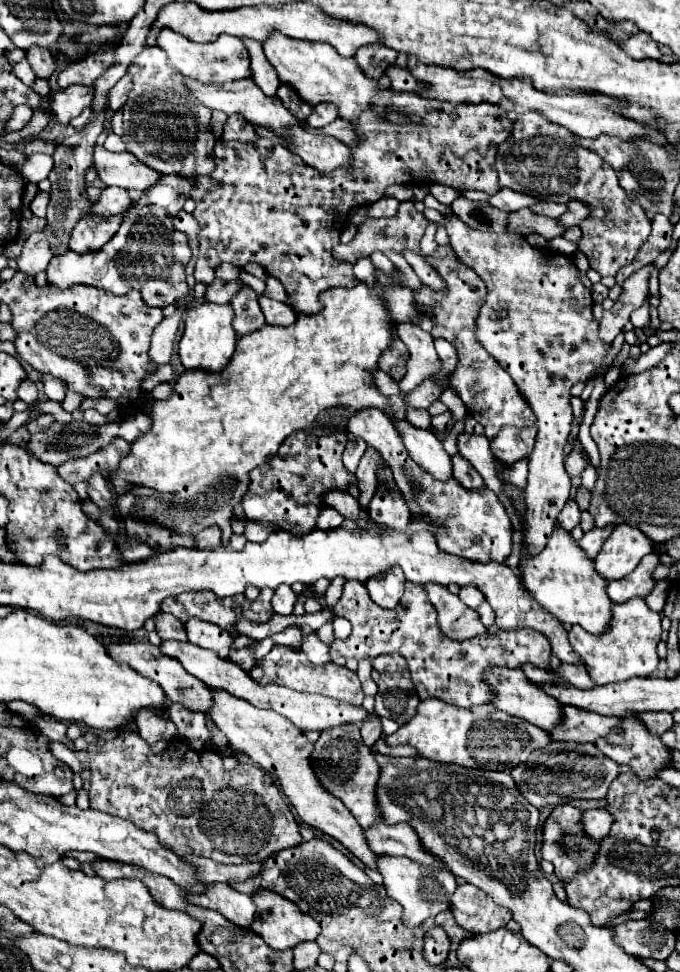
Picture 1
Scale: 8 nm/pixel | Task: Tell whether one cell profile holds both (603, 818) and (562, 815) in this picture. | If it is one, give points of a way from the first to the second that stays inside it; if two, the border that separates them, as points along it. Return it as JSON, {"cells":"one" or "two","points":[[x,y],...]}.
{"cells":"two","points":[[582,812],[581,822],[583,832],[589,838],[599,841]]}

